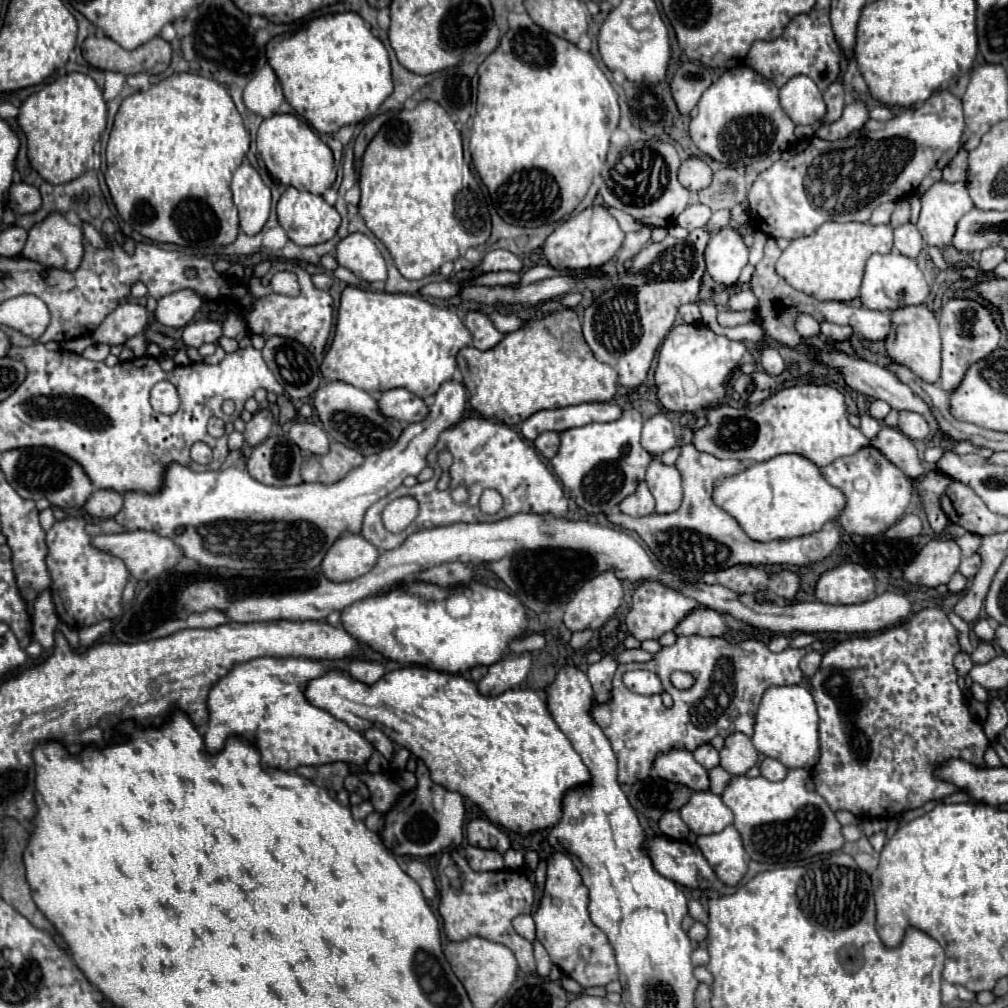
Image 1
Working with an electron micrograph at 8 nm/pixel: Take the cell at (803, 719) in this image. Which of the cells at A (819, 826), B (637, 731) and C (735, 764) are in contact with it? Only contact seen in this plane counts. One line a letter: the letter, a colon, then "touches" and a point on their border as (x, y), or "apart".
A: touches (799, 767)
B: touches (763, 695)
C: touches (755, 747)

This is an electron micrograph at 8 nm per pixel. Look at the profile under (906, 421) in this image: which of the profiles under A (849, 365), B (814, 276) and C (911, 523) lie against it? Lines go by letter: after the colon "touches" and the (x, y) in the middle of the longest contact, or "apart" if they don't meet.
A: touches (921, 416)
B: apart
C: apart

